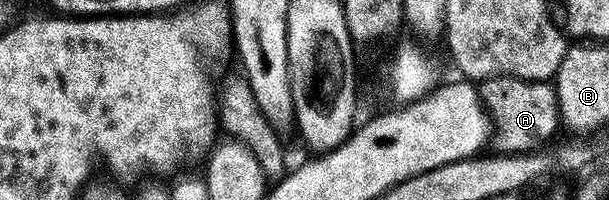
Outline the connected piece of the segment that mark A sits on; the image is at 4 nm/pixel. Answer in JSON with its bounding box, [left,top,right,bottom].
[478,78,561,155]

